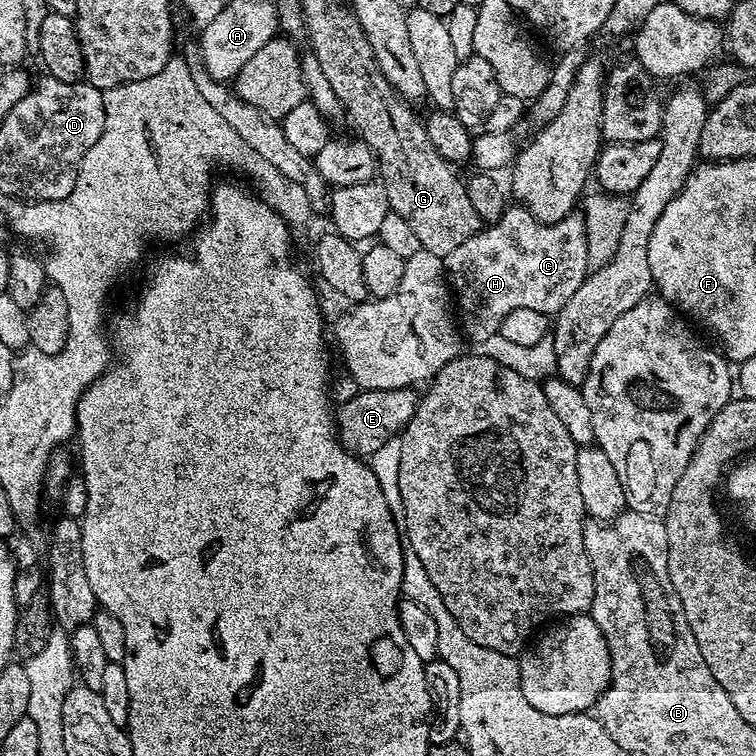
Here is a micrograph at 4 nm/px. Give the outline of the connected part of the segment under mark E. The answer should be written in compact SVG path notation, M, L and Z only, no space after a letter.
M415 387L394 389L370 389L357 391L344 405L334 412L334 432L340 445L348 452L361 458L371 457L373 452L382 450L386 442L397 439L410 418L416 412L418 392Z

